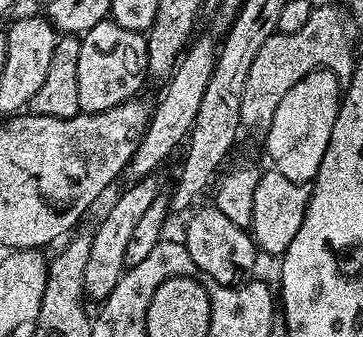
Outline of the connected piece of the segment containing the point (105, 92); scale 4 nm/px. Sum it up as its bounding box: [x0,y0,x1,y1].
[79,21,149,112]

